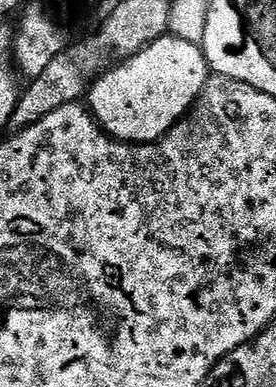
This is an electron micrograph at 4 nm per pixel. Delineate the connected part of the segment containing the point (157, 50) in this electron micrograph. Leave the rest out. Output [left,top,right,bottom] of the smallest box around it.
[88,33,211,143]

